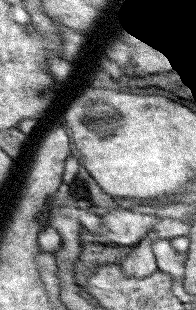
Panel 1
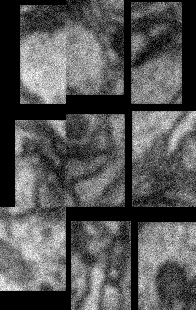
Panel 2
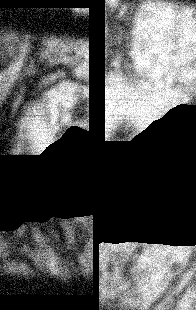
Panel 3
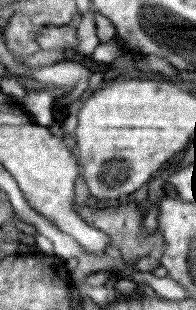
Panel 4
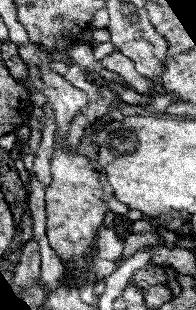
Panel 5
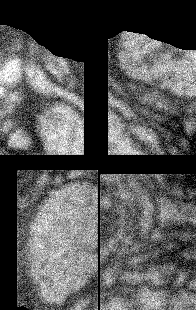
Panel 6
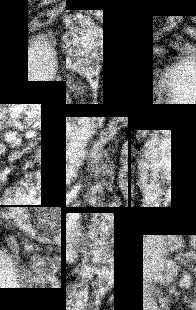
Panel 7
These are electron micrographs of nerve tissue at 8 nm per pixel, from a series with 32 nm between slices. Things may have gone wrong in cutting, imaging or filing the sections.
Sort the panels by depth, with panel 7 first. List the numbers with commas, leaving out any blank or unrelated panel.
7, 1, 3, 4, 2, 5, 6

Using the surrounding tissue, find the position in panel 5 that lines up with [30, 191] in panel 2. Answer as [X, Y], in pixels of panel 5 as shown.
[134, 56]

